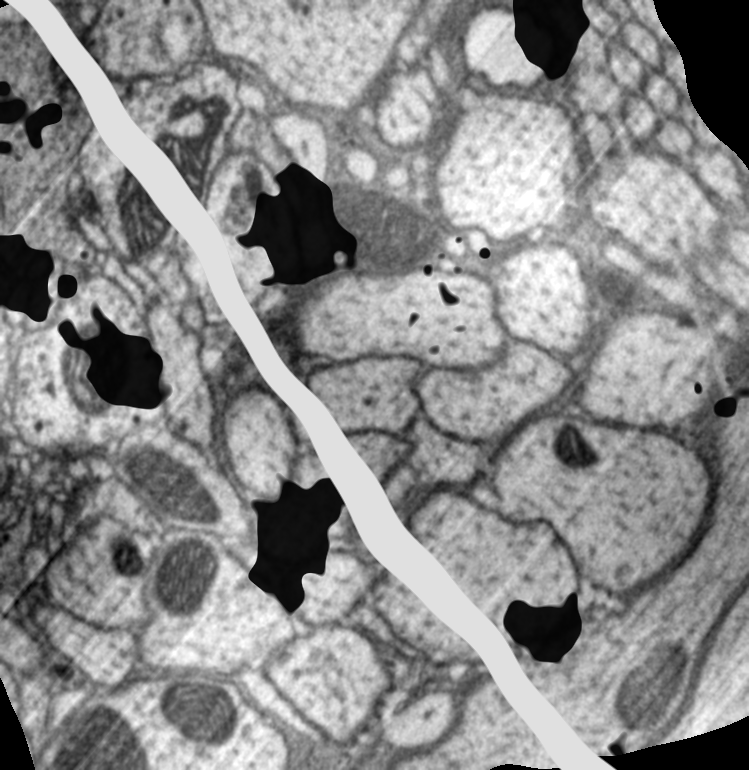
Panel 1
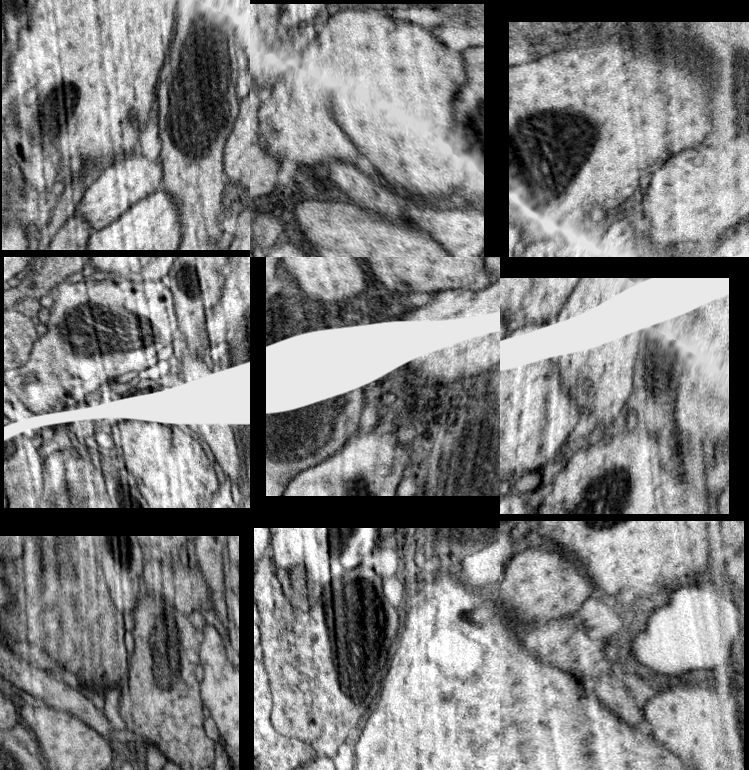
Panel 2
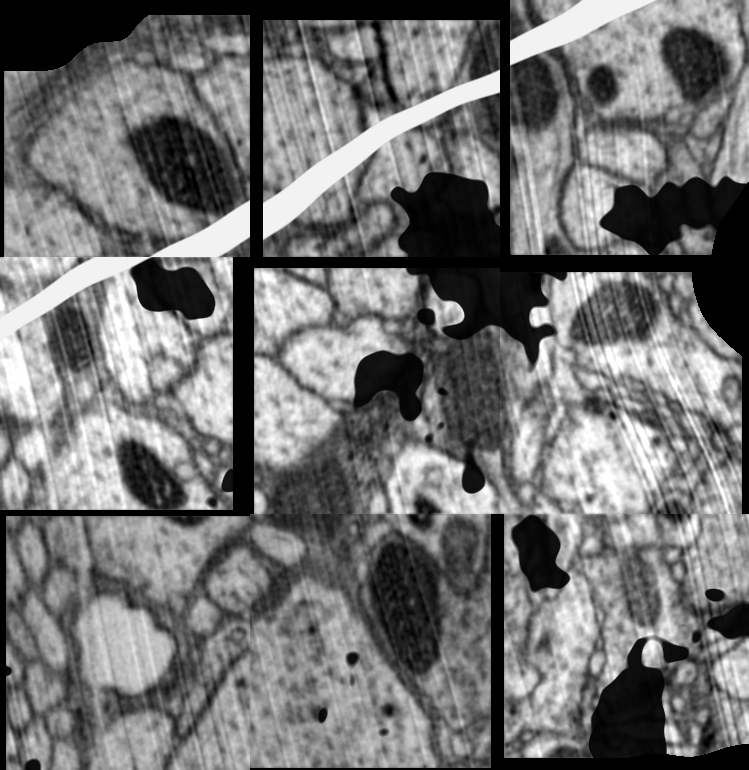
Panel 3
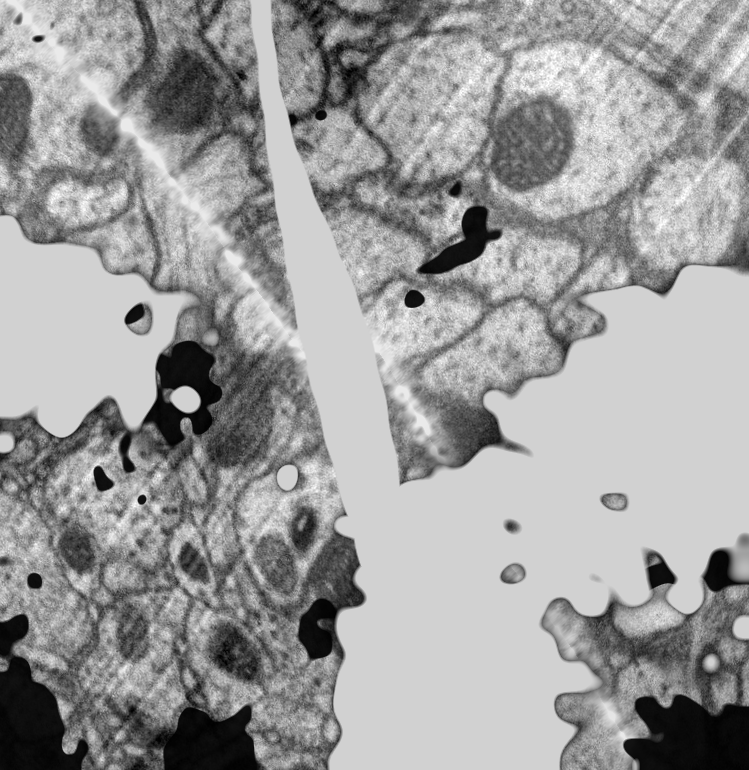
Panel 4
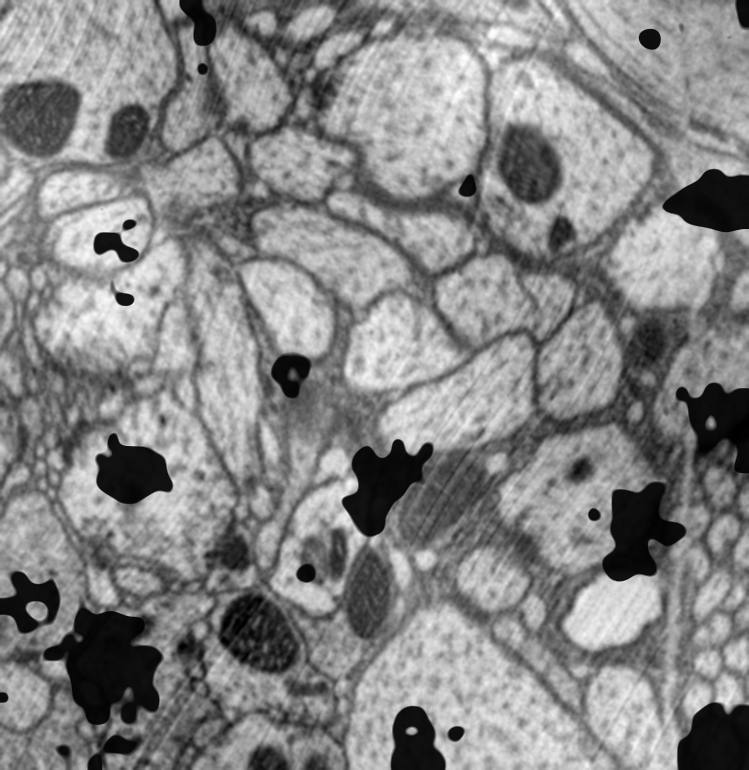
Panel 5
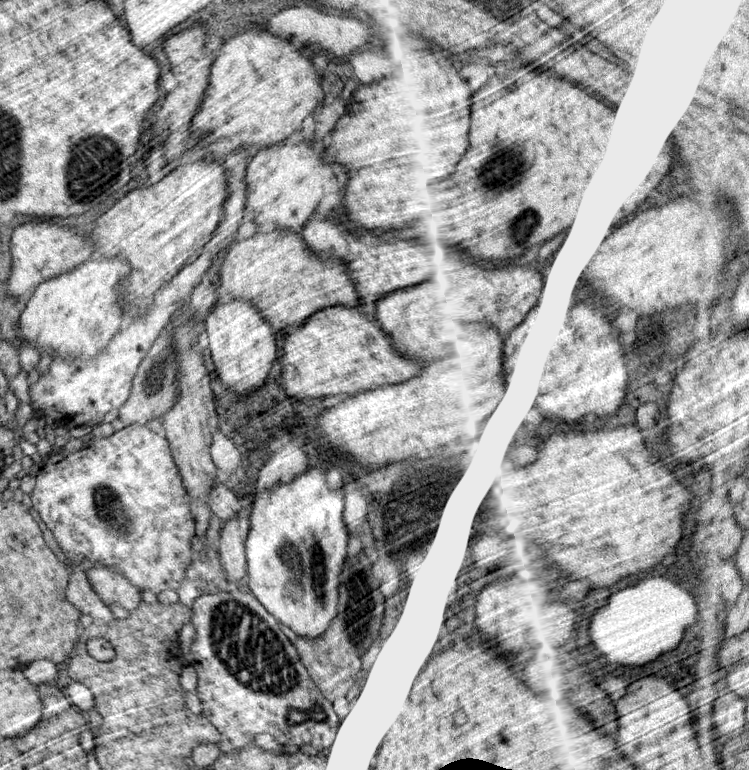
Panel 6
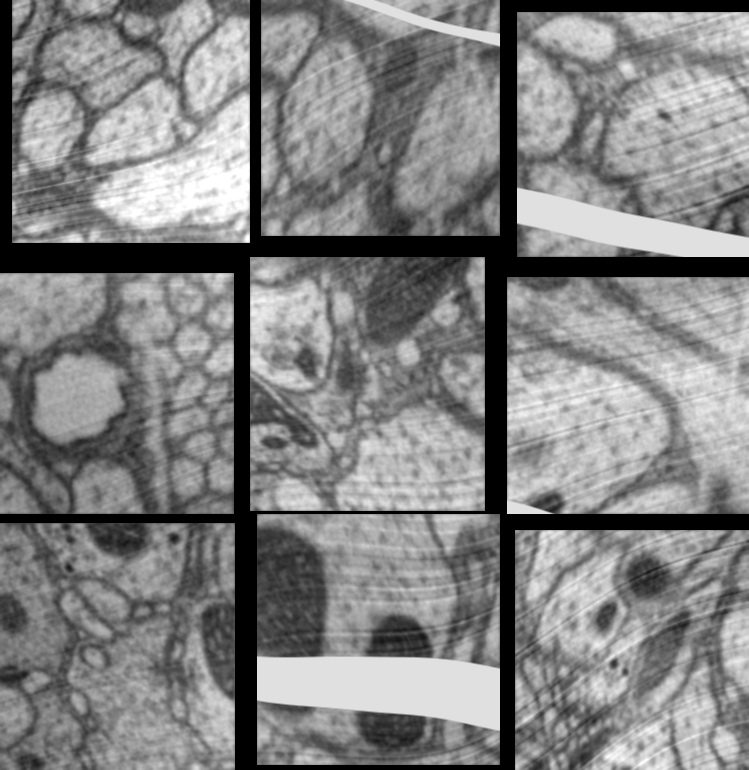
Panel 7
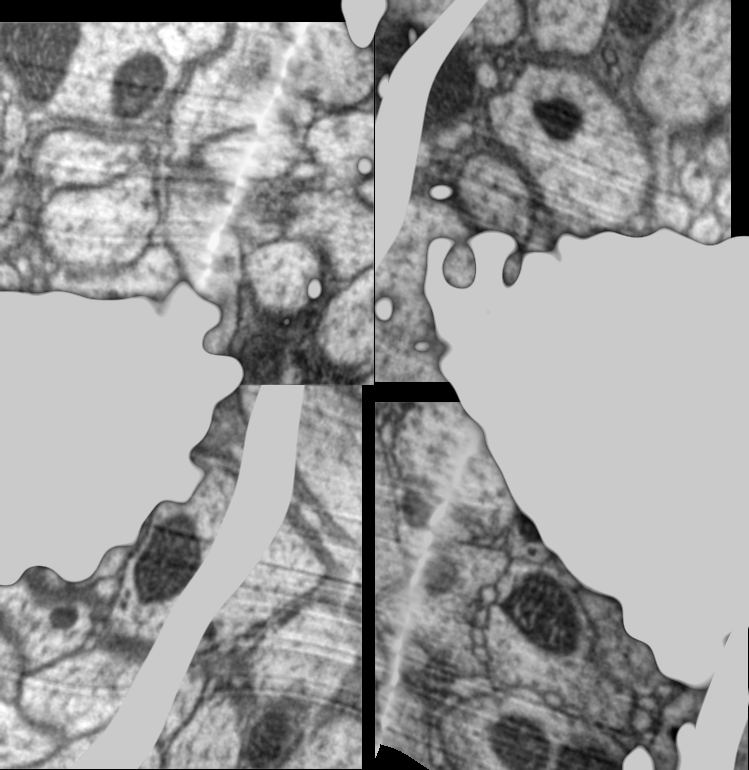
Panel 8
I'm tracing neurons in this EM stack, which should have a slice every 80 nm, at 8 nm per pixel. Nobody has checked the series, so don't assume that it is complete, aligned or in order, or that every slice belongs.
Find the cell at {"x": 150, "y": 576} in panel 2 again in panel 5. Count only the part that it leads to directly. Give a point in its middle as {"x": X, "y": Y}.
{"x": 144, "y": 584}

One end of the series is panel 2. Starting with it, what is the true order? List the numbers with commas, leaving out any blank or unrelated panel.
2, 3, 4, 8, 5, 6, 7, 1

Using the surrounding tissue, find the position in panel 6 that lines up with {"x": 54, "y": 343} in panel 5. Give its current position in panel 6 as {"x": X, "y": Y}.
{"x": 42, "y": 400}

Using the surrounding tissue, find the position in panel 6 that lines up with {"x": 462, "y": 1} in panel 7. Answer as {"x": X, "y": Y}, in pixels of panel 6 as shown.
{"x": 704, "y": 297}

